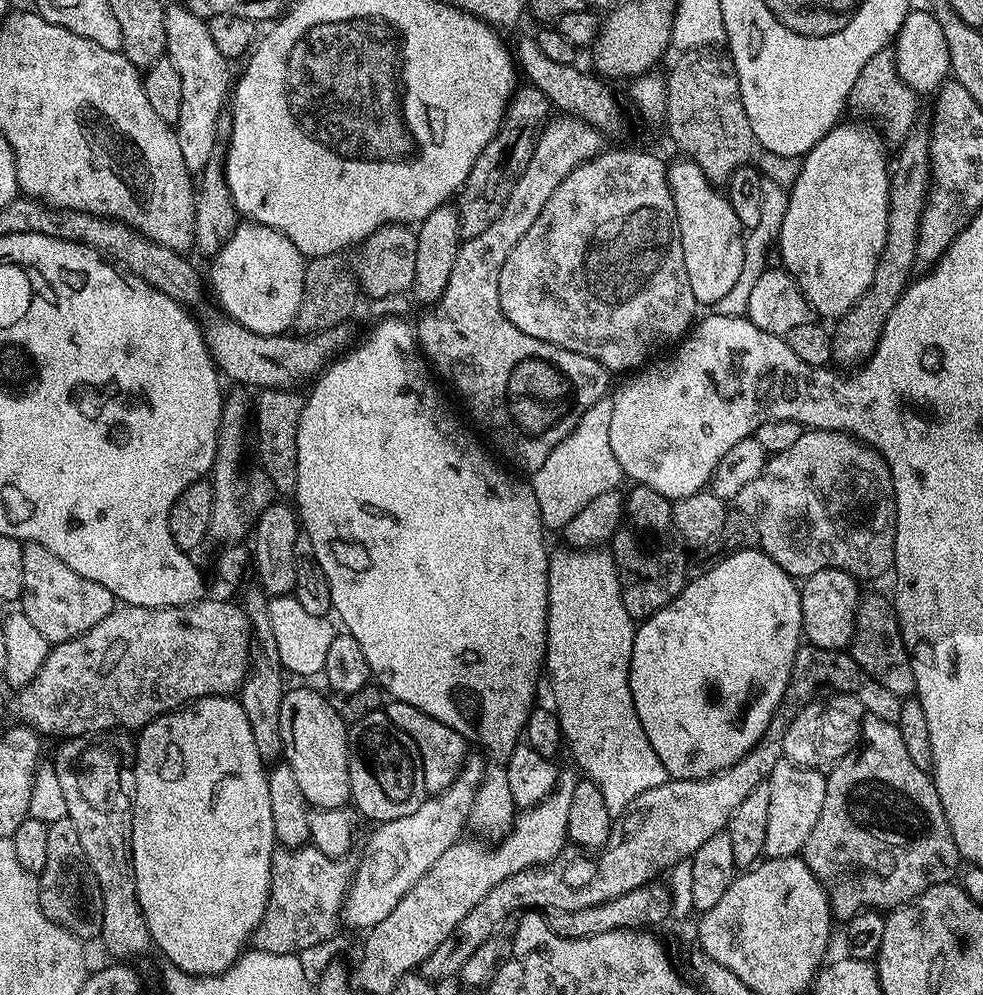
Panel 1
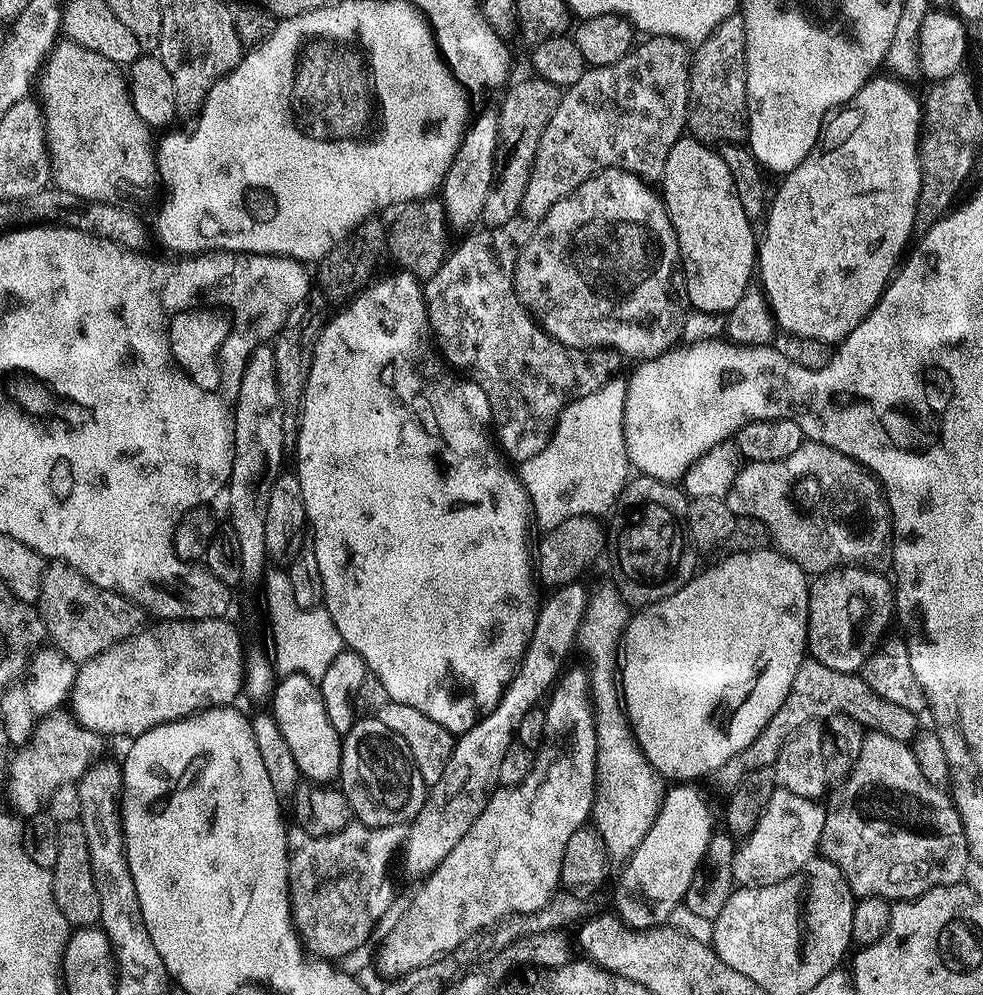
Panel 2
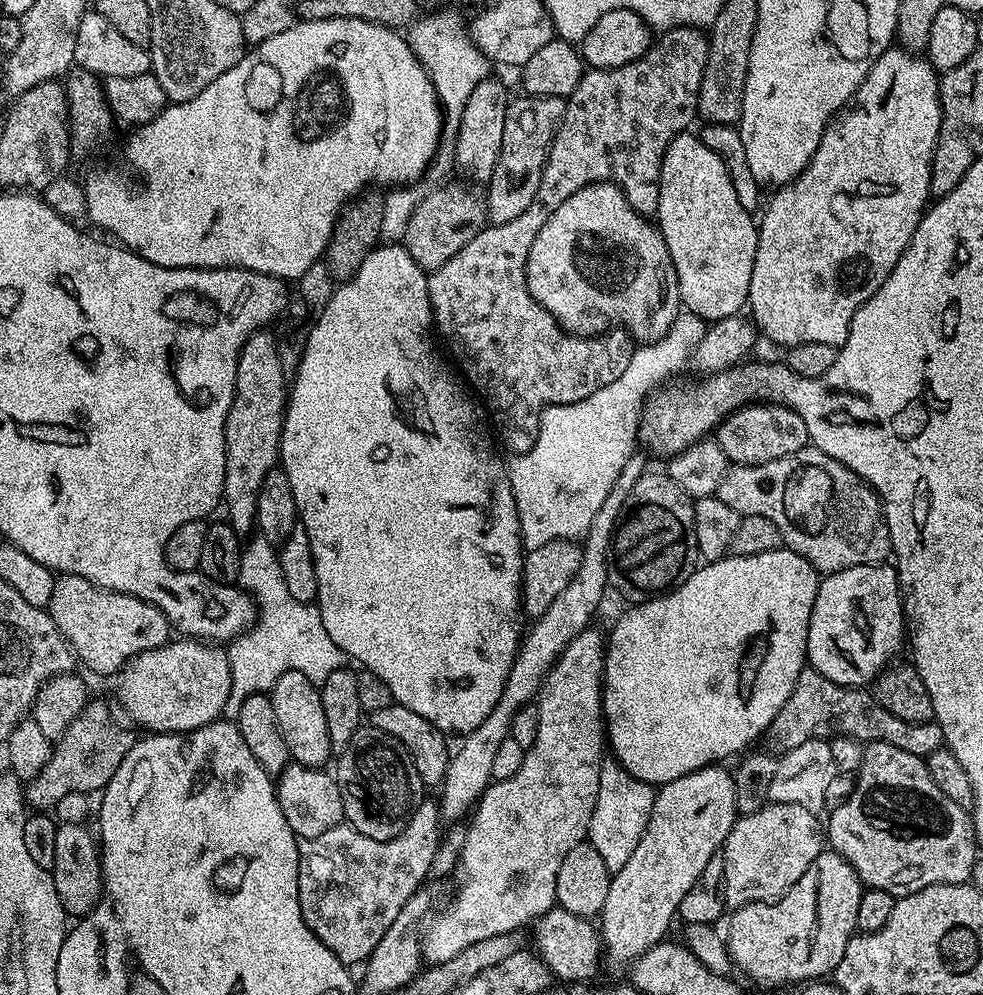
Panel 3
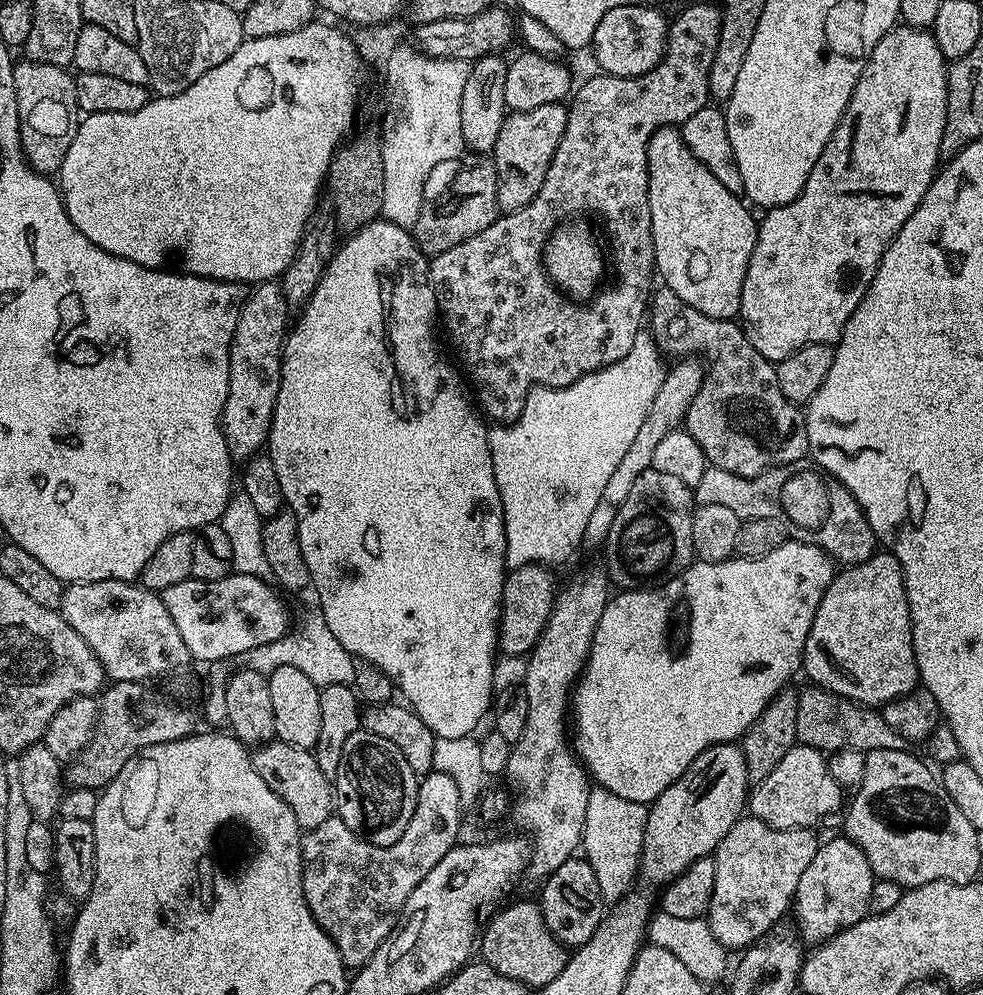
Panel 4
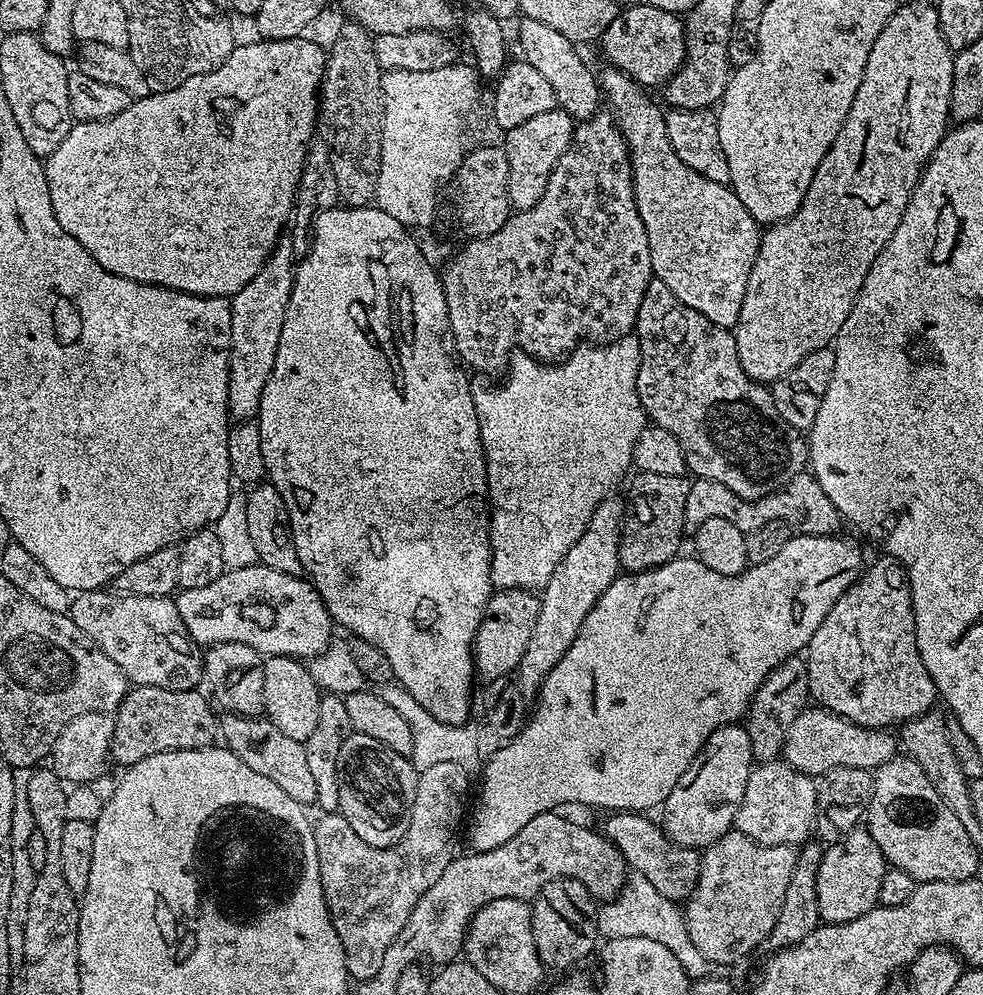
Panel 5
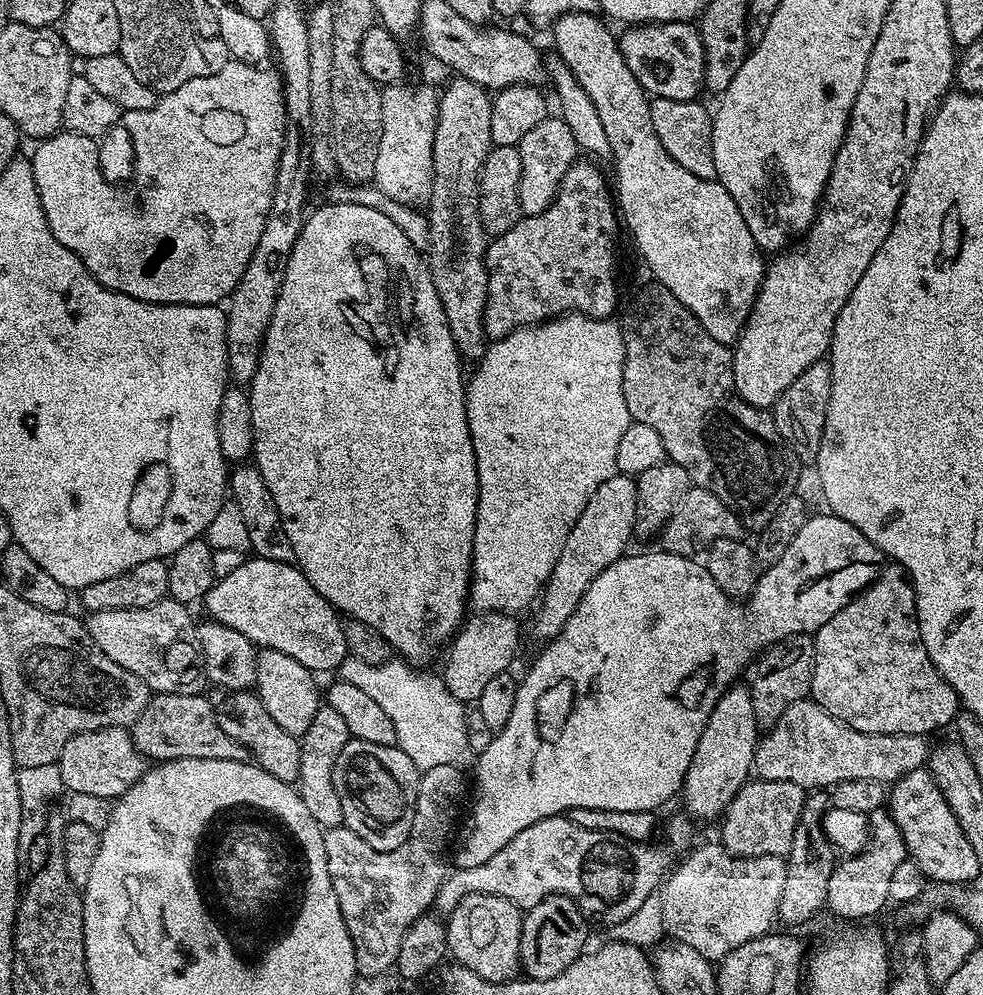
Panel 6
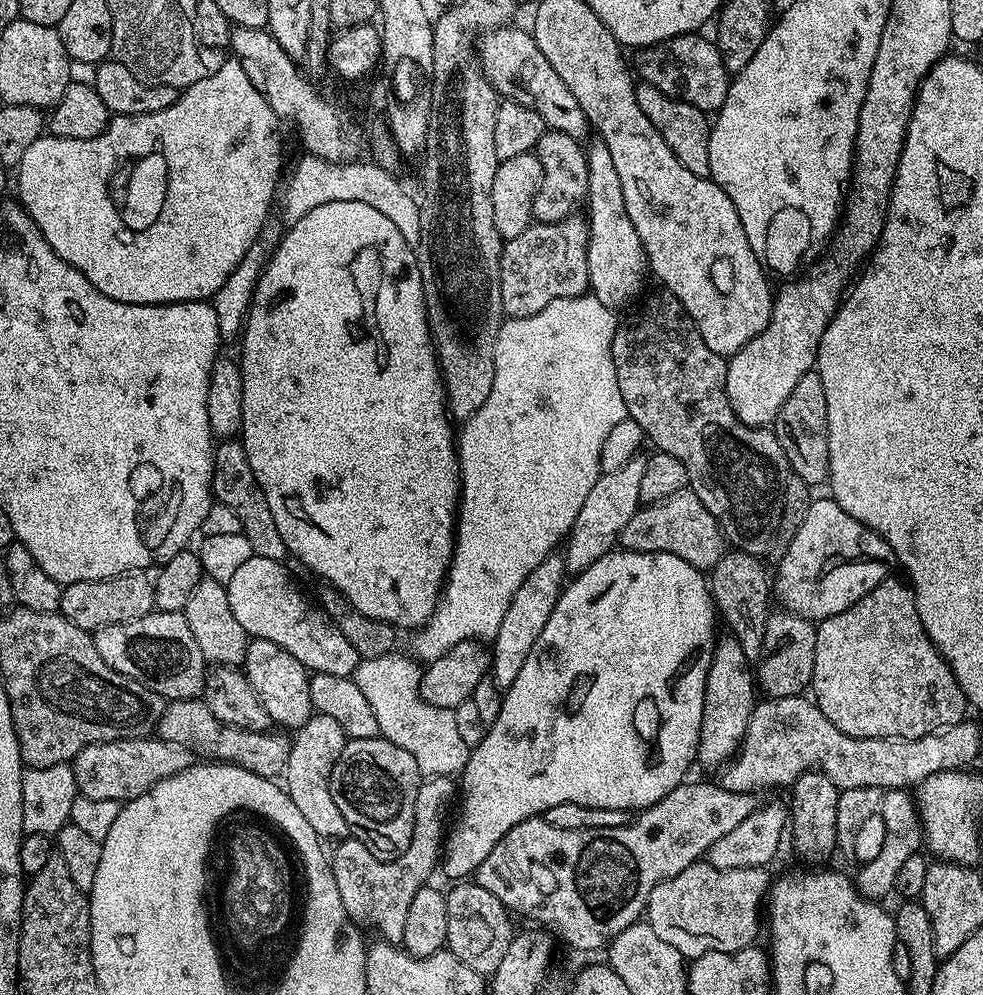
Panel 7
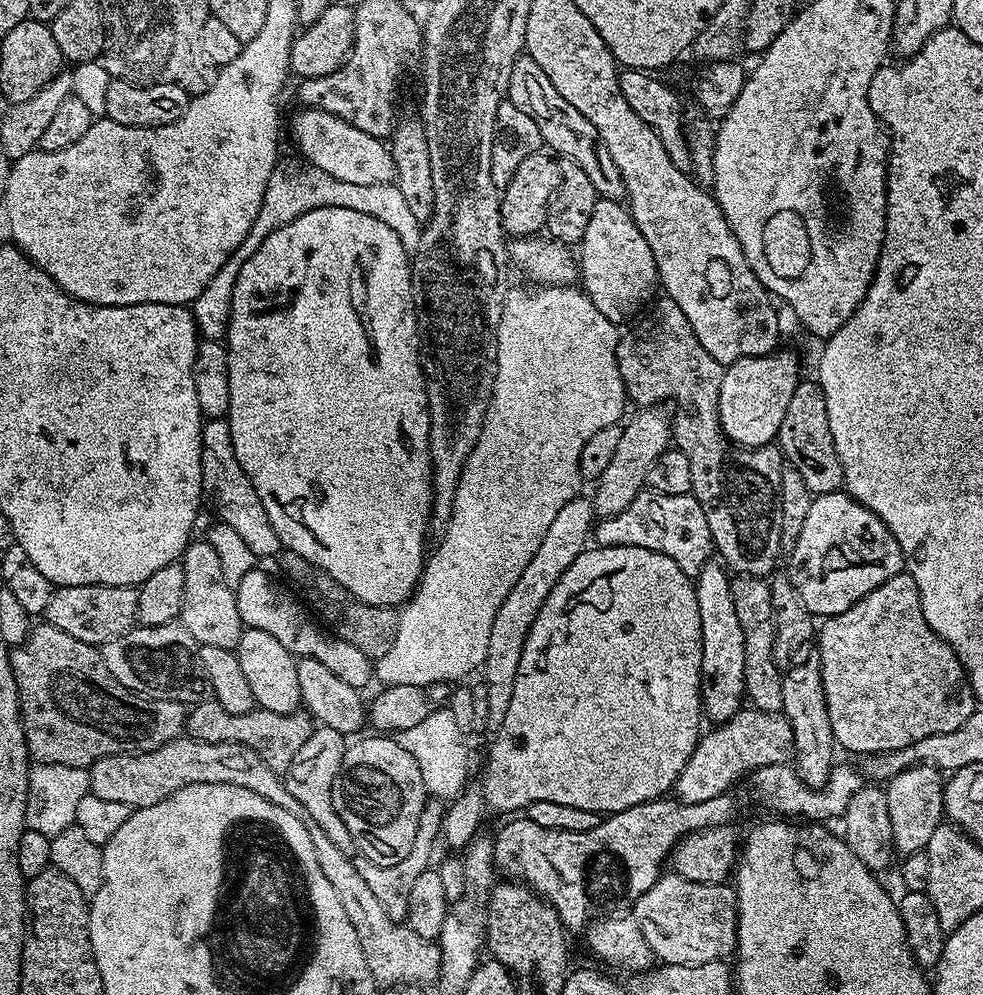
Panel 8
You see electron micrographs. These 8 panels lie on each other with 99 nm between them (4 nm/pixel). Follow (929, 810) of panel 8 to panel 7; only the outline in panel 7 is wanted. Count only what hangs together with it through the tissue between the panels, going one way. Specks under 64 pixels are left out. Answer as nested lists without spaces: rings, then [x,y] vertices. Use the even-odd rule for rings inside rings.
[[[890,788],[881,795],[879,819],[884,819],[884,841],[880,849],[873,854],[872,860],[868,860],[860,868],[860,873],[855,873],[854,883],[858,891],[868,900],[883,901],[883,896],[893,895],[899,868],[906,862],[906,858],[917,855],[924,844],[924,828],[920,824],[920,811],[916,808],[916,801],[911,791],[903,788]]]

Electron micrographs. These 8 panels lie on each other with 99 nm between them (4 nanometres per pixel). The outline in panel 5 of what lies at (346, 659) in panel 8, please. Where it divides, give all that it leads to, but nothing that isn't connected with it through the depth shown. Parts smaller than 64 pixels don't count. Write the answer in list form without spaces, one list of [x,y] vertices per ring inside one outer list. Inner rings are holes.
[[[259,562],[251,564],[249,568],[225,570],[214,582],[210,582],[210,586],[177,591],[174,599],[178,606],[178,614],[182,614],[182,622],[186,622],[186,630],[201,646],[242,642],[242,646],[258,650],[265,658],[295,656],[297,660],[307,662],[313,656],[325,652],[334,640],[334,621],[326,610],[324,599],[320,597],[311,580],[282,574],[282,570],[270,570],[270,566]]]

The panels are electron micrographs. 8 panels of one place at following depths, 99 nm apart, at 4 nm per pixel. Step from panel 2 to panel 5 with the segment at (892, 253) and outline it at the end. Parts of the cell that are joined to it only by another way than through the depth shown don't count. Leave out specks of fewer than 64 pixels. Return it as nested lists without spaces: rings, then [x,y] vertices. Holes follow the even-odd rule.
[[[901,3],[896,12],[882,26],[882,34],[874,42],[870,50],[870,58],[866,58],[866,70],[862,74],[862,82],[854,94],[854,102],[850,106],[850,114],[846,114],[846,122],[842,122],[842,130],[838,130],[838,138],[830,146],[826,158],[818,162],[818,170],[814,170],[814,178],[810,182],[810,190],[806,190],[806,198],[802,198],[802,206],[790,218],[781,224],[773,224],[761,235],[758,254],[754,258],[754,266],[750,270],[750,278],[746,278],[746,298],[742,298],[742,314],[738,314],[738,322],[734,329],[738,358],[742,362],[742,370],[751,380],[759,384],[772,385],[782,374],[790,374],[806,354],[814,354],[814,350],[829,347],[835,341],[838,330],[842,330],[842,322],[850,318],[850,310],[858,298],[858,290],[862,290],[862,282],[866,282],[866,274],[870,274],[870,266],[874,266],[874,258],[882,254],[886,242],[898,230],[898,222],[902,222],[902,214],[910,202],[916,189],[920,175],[934,150],[940,145],[946,129],[950,124],[950,109],[952,106],[952,61],[954,53],[949,48],[946,38],[942,38],[942,30],[938,22],[938,14],[931,3],[908,4]]]

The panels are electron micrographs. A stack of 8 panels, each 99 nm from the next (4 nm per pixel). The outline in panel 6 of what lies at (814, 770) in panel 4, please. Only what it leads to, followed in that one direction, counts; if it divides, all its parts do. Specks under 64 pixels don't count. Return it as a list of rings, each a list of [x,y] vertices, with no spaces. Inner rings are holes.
[[[749,779],[734,794],[722,817],[719,843],[732,856],[787,857],[790,842],[794,842],[794,829],[804,809],[806,790],[794,782]]]

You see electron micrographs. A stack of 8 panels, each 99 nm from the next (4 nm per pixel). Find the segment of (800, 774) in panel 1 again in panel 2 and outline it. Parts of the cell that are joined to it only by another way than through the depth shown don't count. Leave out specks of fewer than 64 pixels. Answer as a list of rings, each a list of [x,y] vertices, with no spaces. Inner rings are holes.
[[[777,787],[776,792],[758,818],[758,826],[742,843],[734,854],[734,878],[740,886],[772,884],[799,872],[817,855],[825,805],[819,799],[792,792],[789,788]]]

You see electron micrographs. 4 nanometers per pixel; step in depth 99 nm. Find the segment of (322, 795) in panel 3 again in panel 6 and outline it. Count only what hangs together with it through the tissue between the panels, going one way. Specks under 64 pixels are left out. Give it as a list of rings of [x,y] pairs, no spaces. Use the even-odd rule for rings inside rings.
[[[213,687],[210,699],[214,710],[214,722],[222,726],[225,734],[234,738],[234,742],[242,742],[242,746],[246,746],[249,757],[262,770],[266,770],[266,774],[274,774],[274,778],[295,785],[298,778],[298,765],[302,762],[299,739],[282,730],[282,726],[278,726],[278,722],[270,718],[266,706],[262,706],[260,697],[255,691],[230,692]]]

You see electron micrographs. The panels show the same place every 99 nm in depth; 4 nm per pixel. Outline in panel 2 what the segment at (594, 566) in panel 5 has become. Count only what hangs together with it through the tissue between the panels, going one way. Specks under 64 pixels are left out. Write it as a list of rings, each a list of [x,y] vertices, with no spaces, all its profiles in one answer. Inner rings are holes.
[[[580,669],[561,675],[547,697],[546,707],[544,708],[544,740],[539,746],[539,751],[535,753],[532,768],[528,771],[528,777],[520,784],[497,787],[492,795],[488,797],[482,814],[478,814],[478,819],[474,822],[474,826],[470,826],[470,830],[466,830],[466,834],[458,842],[458,846],[454,846],[454,850],[450,850],[450,854],[446,854],[446,858],[442,858],[440,865],[433,872],[428,873],[426,879],[421,883],[425,884],[413,894],[412,901],[408,904],[408,909],[397,918],[396,925],[385,934],[384,941],[381,942],[380,949],[376,952],[377,970],[384,975],[384,978],[404,976],[410,970],[414,970],[423,964],[429,964],[437,956],[442,956],[444,953],[454,950],[462,941],[483,933],[480,931],[487,924],[489,926],[495,925],[509,914],[527,914],[536,912],[539,908],[545,908],[548,901],[556,895],[561,887],[560,871],[562,870],[562,858],[566,854],[566,842],[570,842],[570,834],[574,834],[574,830],[583,827],[589,821],[592,814],[592,804],[595,800],[596,722],[592,714],[587,673]]]

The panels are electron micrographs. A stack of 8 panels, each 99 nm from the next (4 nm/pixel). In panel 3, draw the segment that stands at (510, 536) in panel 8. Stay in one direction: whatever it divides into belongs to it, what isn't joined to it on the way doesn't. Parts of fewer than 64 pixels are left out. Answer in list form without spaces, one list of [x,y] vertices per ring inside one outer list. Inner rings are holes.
[[[685,311],[676,325],[660,340],[651,344],[640,344],[630,358],[630,366],[610,386],[602,386],[594,390],[586,399],[569,404],[552,404],[540,416],[538,438],[530,450],[513,455],[507,465],[510,486],[514,494],[514,502],[520,519],[520,540],[525,549],[546,546],[546,542],[555,540],[576,540],[588,531],[594,514],[606,502],[606,494],[610,494],[610,486],[614,486],[614,478],[622,472],[622,466],[634,454],[632,447],[637,447],[640,431],[640,413],[644,411],[646,401],[653,395],[652,388],[661,387],[660,380],[678,371],[683,364],[689,363],[692,351],[702,342],[708,324],[693,312]]]

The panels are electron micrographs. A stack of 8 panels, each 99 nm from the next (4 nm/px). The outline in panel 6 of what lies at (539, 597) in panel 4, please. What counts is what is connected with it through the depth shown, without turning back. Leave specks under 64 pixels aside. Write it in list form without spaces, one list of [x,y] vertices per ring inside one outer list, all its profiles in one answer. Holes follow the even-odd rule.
[[[476,612],[461,623],[443,653],[442,679],[445,688],[454,694],[454,698],[461,702],[479,701],[486,682],[513,667],[512,659],[520,646],[520,624],[516,620],[519,619],[515,615],[506,612]]]

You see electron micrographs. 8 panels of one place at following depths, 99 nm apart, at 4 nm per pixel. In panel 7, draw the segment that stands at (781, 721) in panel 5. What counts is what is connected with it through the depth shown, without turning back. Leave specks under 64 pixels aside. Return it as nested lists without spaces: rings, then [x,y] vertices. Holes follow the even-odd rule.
[[[772,610],[768,613],[764,653],[758,661],[760,669],[757,667],[754,672],[759,691],[768,698],[801,695],[811,685],[814,674],[816,624],[793,612],[779,611]]]

